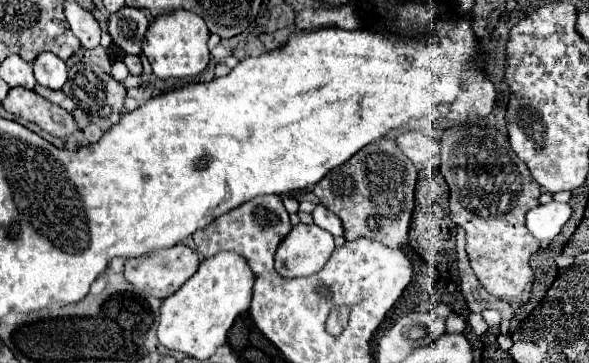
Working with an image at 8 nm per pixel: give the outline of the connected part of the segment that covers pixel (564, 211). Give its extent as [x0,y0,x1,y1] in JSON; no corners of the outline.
[526,200,572,242]

